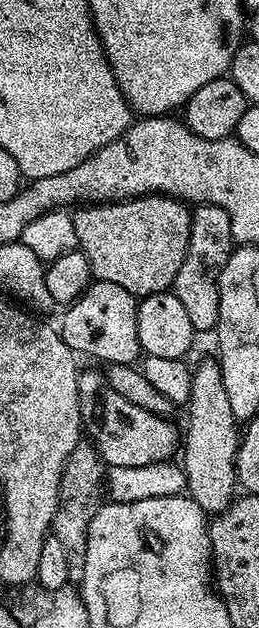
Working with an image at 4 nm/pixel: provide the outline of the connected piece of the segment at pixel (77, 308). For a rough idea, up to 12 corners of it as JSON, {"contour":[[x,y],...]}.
{"contour":[[93,280],[63,310],[76,355],[136,365],[138,298]]}

